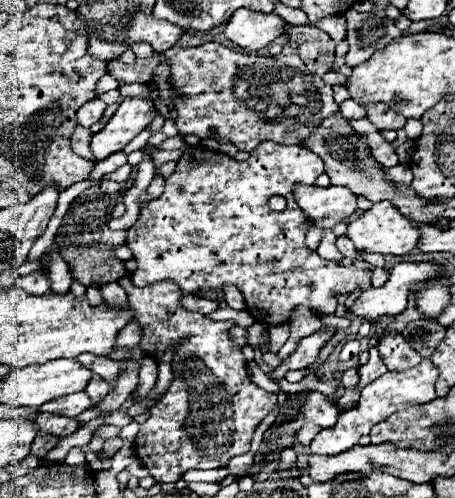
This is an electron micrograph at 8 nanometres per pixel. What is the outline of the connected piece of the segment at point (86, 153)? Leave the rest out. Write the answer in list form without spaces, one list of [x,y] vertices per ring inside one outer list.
[[[78,126],[72,134],[72,150],[88,160],[94,158],[92,150],[90,150],[90,138],[92,138],[92,132],[88,128],[82,128],[82,126]]]

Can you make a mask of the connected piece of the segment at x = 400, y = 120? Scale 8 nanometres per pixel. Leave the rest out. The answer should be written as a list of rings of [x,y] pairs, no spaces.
[[[372,104],[364,106],[368,112],[368,120],[378,128],[378,130],[400,130],[406,124],[406,118],[398,112],[394,112],[388,104]]]

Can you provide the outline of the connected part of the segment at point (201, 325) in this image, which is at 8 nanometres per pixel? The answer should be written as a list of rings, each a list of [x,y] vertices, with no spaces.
[[[126,274],[120,286],[126,290],[130,308],[134,310],[136,320],[142,326],[140,348],[146,348],[150,356],[156,356],[156,344],[166,344],[166,340],[170,340],[170,344],[176,344],[172,360],[174,382],[168,388],[168,392],[158,400],[158,404],[150,410],[148,420],[140,424],[136,436],[138,458],[144,462],[144,466],[150,470],[156,482],[178,482],[182,474],[192,468],[208,470],[208,468],[226,466],[232,456],[240,454],[240,440],[244,436],[254,436],[254,430],[276,406],[274,394],[268,394],[262,388],[258,388],[254,382],[250,382],[246,374],[246,358],[240,352],[240,346],[236,346],[232,338],[228,338],[228,330],[236,326],[236,322],[214,322],[200,312],[186,310],[180,304],[186,292],[182,292],[180,286],[168,280],[154,282],[152,286],[146,288],[136,288],[132,286],[132,280]]]

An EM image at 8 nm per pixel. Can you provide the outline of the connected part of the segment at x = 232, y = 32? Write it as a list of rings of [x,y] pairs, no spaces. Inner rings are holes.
[[[248,8],[236,10],[226,24],[226,38],[246,50],[260,50],[272,44],[282,32],[286,22],[278,14],[260,14]]]

